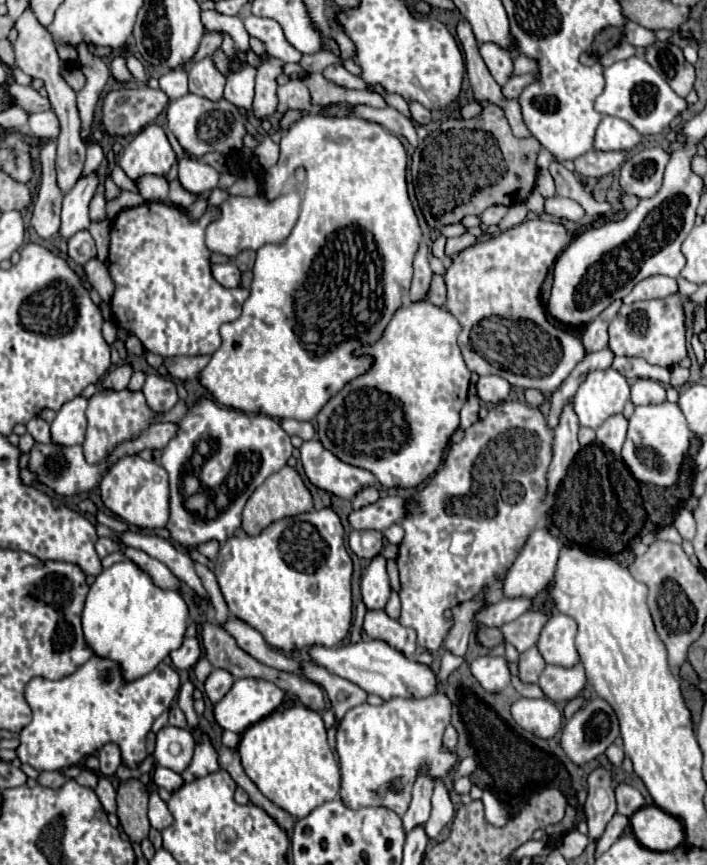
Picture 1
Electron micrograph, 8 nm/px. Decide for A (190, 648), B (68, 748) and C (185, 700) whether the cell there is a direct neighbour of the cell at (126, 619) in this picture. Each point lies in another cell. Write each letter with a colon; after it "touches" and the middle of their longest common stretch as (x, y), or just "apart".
A: touches (176, 648)
B: touches (120, 668)
C: apart

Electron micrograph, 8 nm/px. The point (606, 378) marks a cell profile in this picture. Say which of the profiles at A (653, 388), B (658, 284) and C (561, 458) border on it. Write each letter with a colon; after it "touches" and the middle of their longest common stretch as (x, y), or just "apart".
A: touches (629, 390)
B: apart
C: touches (576, 414)

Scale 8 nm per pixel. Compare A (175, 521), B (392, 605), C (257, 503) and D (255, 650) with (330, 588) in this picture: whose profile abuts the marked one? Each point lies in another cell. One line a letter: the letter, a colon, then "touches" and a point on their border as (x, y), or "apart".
A: touches (229, 538)
B: apart
C: touches (275, 522)
D: touches (260, 634)

